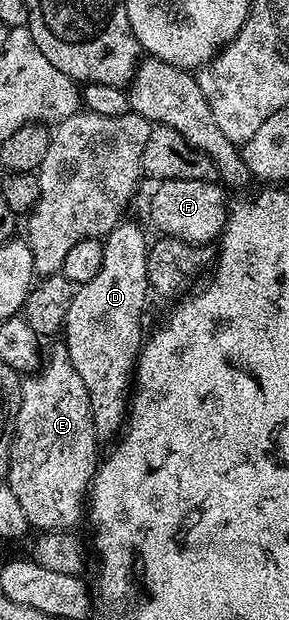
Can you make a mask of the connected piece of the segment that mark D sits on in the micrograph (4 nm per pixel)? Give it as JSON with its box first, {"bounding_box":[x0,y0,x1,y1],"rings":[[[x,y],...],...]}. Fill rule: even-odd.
{"bounding_box":[63,220,151,440],"rings":[[[122,220],[113,231],[105,235],[103,264],[93,279],[87,280],[87,284],[74,289],[71,308],[67,308],[67,320],[63,327],[64,348],[69,354],[75,372],[79,372],[79,376],[83,380],[83,388],[87,388],[93,417],[93,431],[101,440],[116,439],[127,421],[127,411],[131,405],[131,387],[135,382],[137,357],[140,356],[143,345],[141,317],[144,316],[145,305],[151,298],[147,278],[150,243],[147,239],[145,240],[144,232],[135,223],[129,221]]]}

